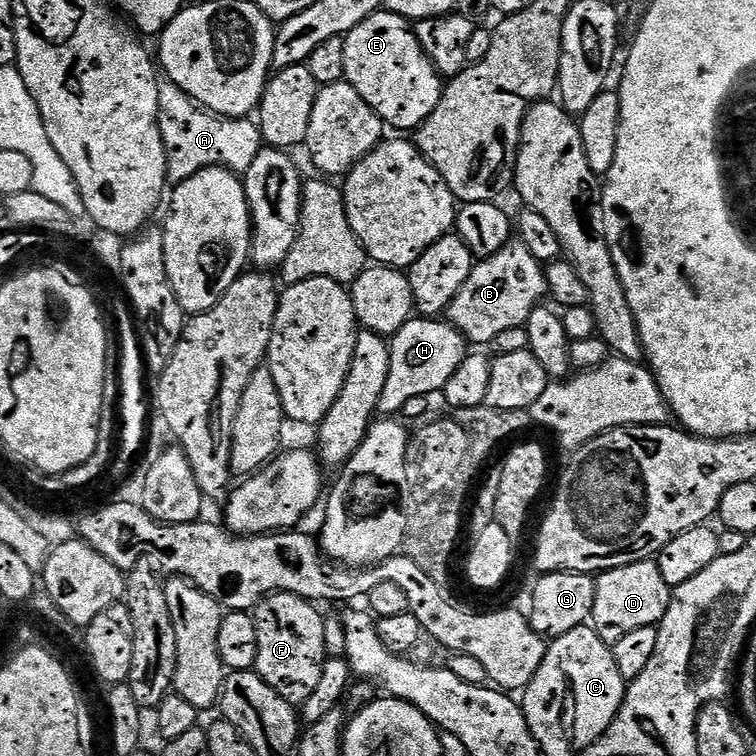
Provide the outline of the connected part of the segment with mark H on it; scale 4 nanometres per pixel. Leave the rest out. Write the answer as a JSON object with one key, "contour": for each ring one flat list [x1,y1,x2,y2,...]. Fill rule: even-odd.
{"contour":[[440,318,407,320,391,337,390,347,390,378,386,378,386,390,382,390,378,409,379,415,384,418,403,413,410,398,443,393,446,382,450,382,454,370,462,366,464,357,470,352,470,344,465,340,464,333]]}

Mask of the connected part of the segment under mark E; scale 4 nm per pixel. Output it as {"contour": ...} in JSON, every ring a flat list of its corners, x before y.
{"contour":[[381,10,344,36,344,80,373,108,389,129,415,130,434,114,440,101,442,77,422,50,413,25,398,14]]}

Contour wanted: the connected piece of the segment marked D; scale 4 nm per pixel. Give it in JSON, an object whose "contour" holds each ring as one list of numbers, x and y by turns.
{"contour":[[655,559,601,572,595,577,595,581,596,597,590,624,609,646,614,646,633,630,659,625,660,619,672,605,674,590,666,582,666,578,662,578,662,570]]}

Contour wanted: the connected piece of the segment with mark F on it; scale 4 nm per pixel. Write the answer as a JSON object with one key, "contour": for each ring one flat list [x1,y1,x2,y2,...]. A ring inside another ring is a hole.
{"contour":[[278,592,265,598,254,609,258,630,258,658,254,671,294,706,303,706,318,690,328,656,325,617,320,616,316,608,319,607,311,600,303,600,289,592]]}

